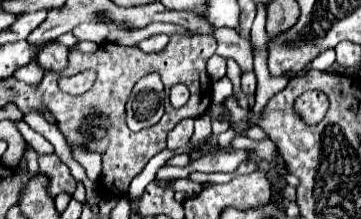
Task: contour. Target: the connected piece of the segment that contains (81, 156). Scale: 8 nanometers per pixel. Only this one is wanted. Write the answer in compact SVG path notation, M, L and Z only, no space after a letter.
M71 147L71 153L75 157L75 161L87 171L87 179L91 179L93 183L99 183L99 175L101 175L101 157L95 155L95 151L87 151L85 147Z

